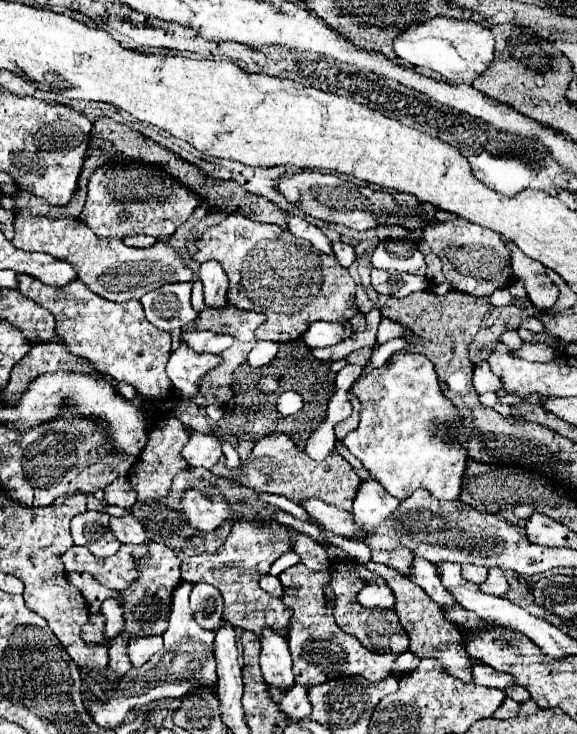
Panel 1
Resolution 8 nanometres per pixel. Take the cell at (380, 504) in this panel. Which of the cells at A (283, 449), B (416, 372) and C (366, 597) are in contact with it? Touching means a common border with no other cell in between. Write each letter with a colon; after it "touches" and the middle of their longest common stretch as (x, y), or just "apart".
A: touches (355, 495)
B: touches (386, 489)
C: apart

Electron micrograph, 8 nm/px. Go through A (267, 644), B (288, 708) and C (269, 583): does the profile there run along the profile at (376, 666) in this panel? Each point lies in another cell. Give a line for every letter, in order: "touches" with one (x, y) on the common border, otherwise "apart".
A: touches (290, 658)
B: touches (302, 684)
C: touches (281, 585)

